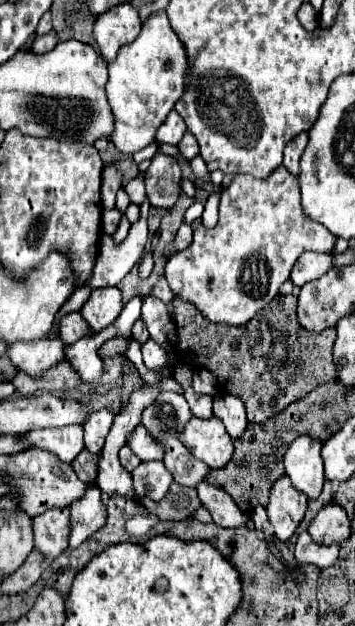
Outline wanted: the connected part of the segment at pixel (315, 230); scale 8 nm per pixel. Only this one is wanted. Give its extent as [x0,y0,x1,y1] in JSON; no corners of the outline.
[166,132,336,326]

